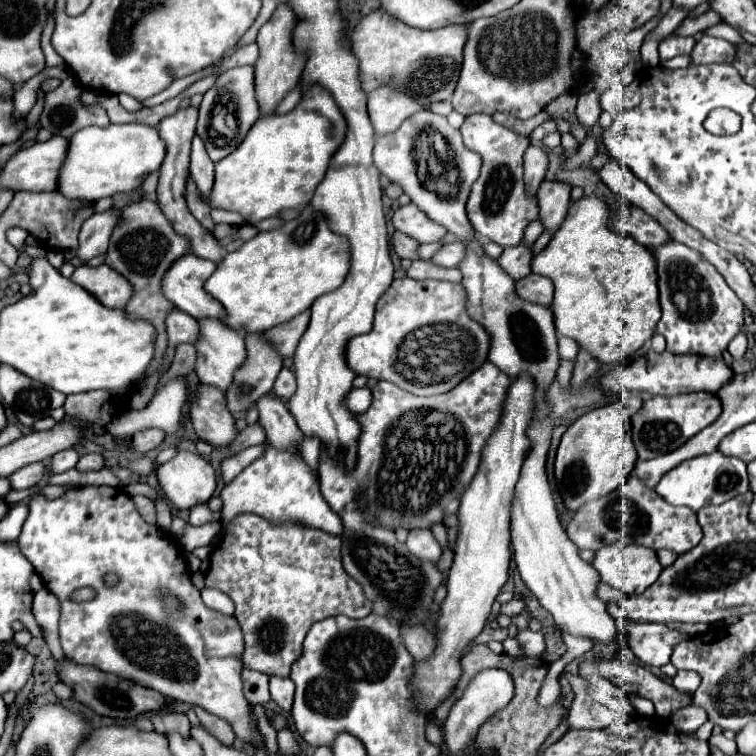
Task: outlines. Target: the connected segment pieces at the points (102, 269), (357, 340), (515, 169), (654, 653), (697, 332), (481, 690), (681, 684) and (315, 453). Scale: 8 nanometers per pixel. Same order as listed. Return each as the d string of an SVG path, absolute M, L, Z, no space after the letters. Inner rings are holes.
M106 263L98 267L80 265L70 279L90 291L106 307L124 307L132 297L132 285L128 285L128 279Z
M410 277L394 279L390 289L380 297L376 305L374 329L366 335L358 335L348 341L346 361L350 369L356 369L358 375L366 375L378 381L392 381L400 389L414 395L440 395L452 391L462 379L476 371L482 363L488 361L490 353L490 335L488 331L468 317L466 311L466 293L462 283L424 279L416 281Z
M468 115L460 127L464 145L482 157L482 171L476 183L472 185L468 197L468 219L476 233L502 245L518 245L524 237L524 229L530 221L538 217L536 201L528 199L524 193L522 181L522 157L530 147L530 139L518 135L492 121L490 115Z
M634 623L634 633L628 637L634 655L652 667L662 667L670 661L674 645L684 641L686 633L674 631L660 623Z
M668 243L658 247L650 247L650 251L656 257L658 265L658 287L660 287L660 305L662 305L662 319L658 321L656 331L664 335L666 349L670 353L692 353L692 355L706 355L720 359L722 353L728 349L728 343L742 331L744 325L744 303L732 293L732 289L726 285L724 277L712 267L698 251L682 245L682 243Z
M482 669L466 687L464 695L452 705L450 715L444 723L444 733L446 733L446 747L452 755L458 755L464 751L468 741L472 739L472 733L478 731L478 727L490 719L498 709L506 707L508 701L514 695L514 681L508 671L504 669Z
M680 669L676 673L676 677L672 679L672 685L678 689L678 691L694 691L698 685L700 685L700 675L692 673L692 671L684 671Z
M304 439L304 447L302 447L302 455L304 455L304 463L312 469L314 475L318 475L318 463L320 463L320 441L316 439Z

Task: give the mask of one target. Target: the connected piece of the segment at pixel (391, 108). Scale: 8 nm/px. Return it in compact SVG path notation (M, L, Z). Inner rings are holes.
M388 87L374 89L368 95L368 115L374 127L374 137L382 137L384 133L396 131L404 119L422 109L424 105L416 103L412 97L400 91L392 91Z

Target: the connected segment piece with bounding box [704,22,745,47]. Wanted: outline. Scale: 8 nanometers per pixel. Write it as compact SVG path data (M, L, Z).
M724 22L718 23L718 25L715 25L714 27L708 28L706 31L704 31L704 34L726 39L736 47L739 47L745 43L745 40L740 37L740 33L738 33L738 31L736 31L736 29L734 29L732 26Z

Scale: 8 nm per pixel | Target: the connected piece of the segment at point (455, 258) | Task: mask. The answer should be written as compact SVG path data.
M456 241L456 243L450 243L450 245L444 245L434 257L432 261L436 265L442 265L442 267L456 267L460 265L460 261L464 259L464 253L466 253L466 245Z

